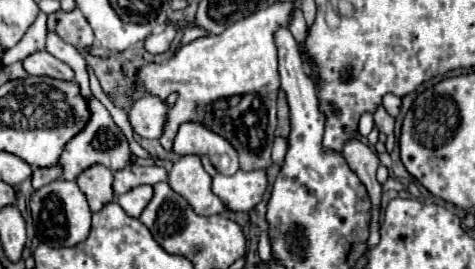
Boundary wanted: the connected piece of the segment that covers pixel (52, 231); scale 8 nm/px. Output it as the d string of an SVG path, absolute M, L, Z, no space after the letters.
M54 180L40 190L34 190L30 196L30 212L34 218L36 226L36 238L52 248L62 248L62 246L76 246L84 242L90 234L90 206L82 190L78 188L76 182L68 180Z

